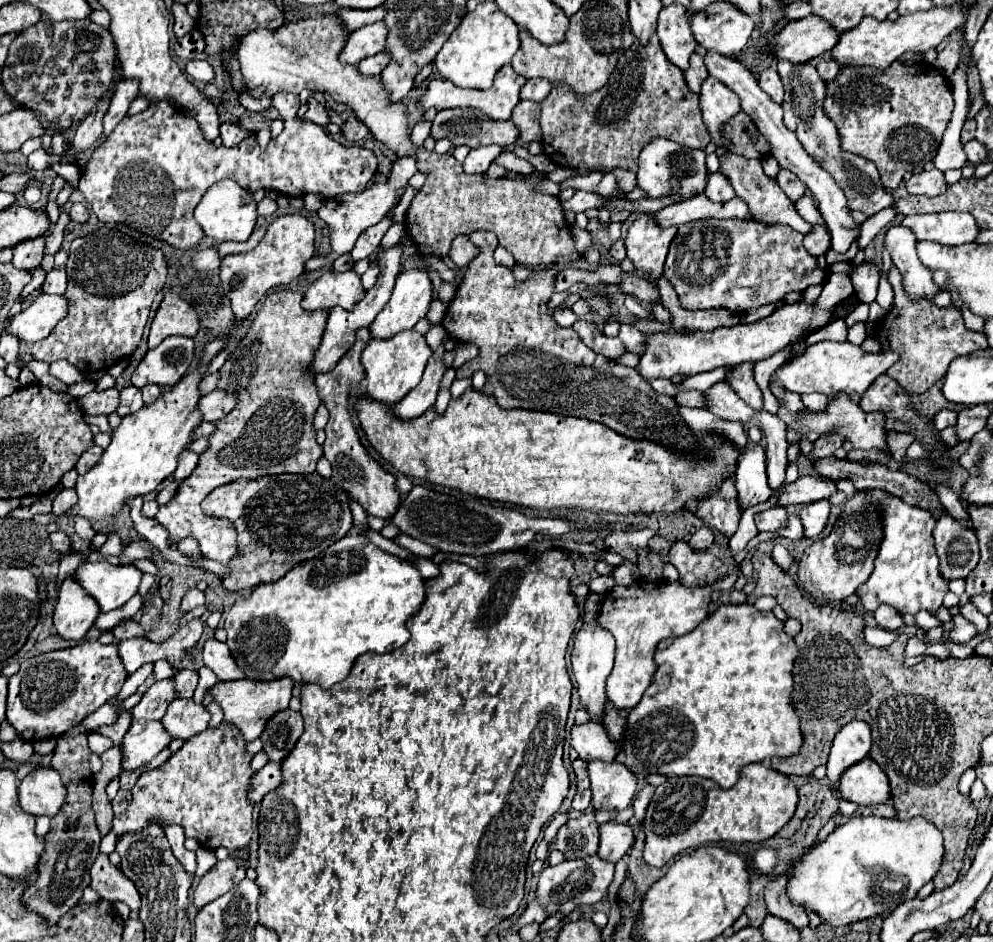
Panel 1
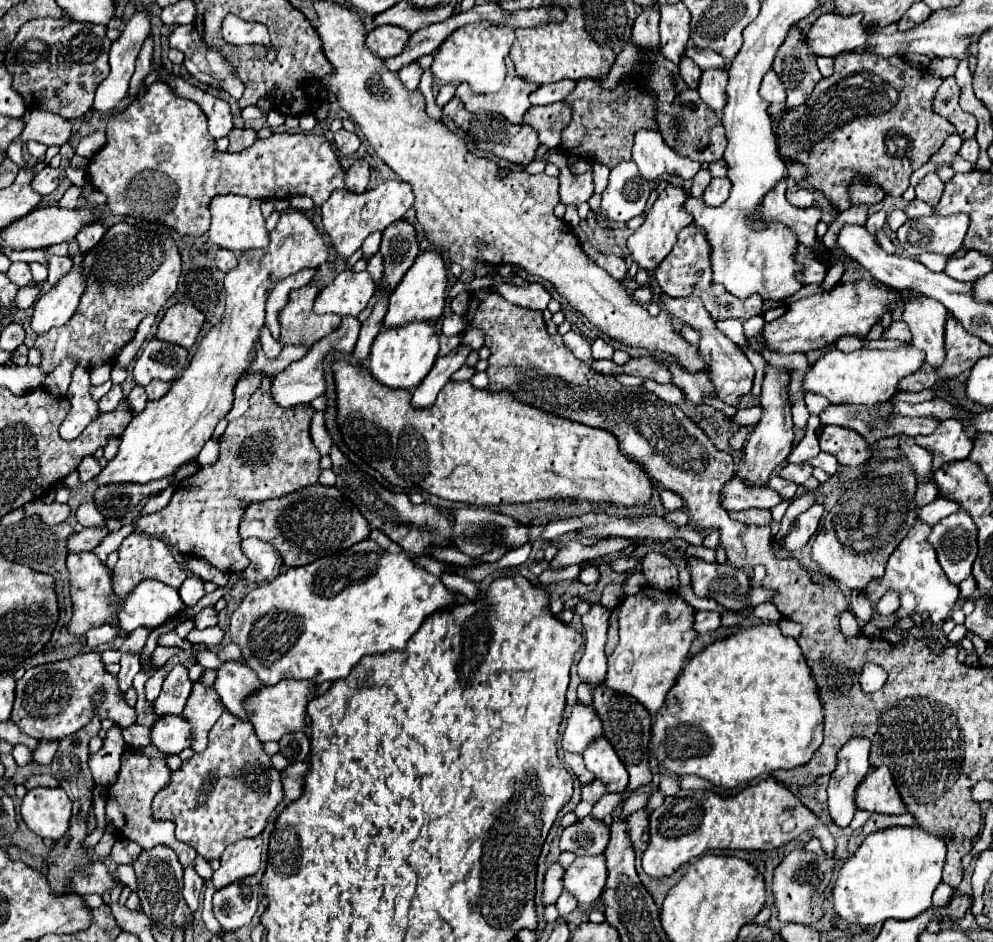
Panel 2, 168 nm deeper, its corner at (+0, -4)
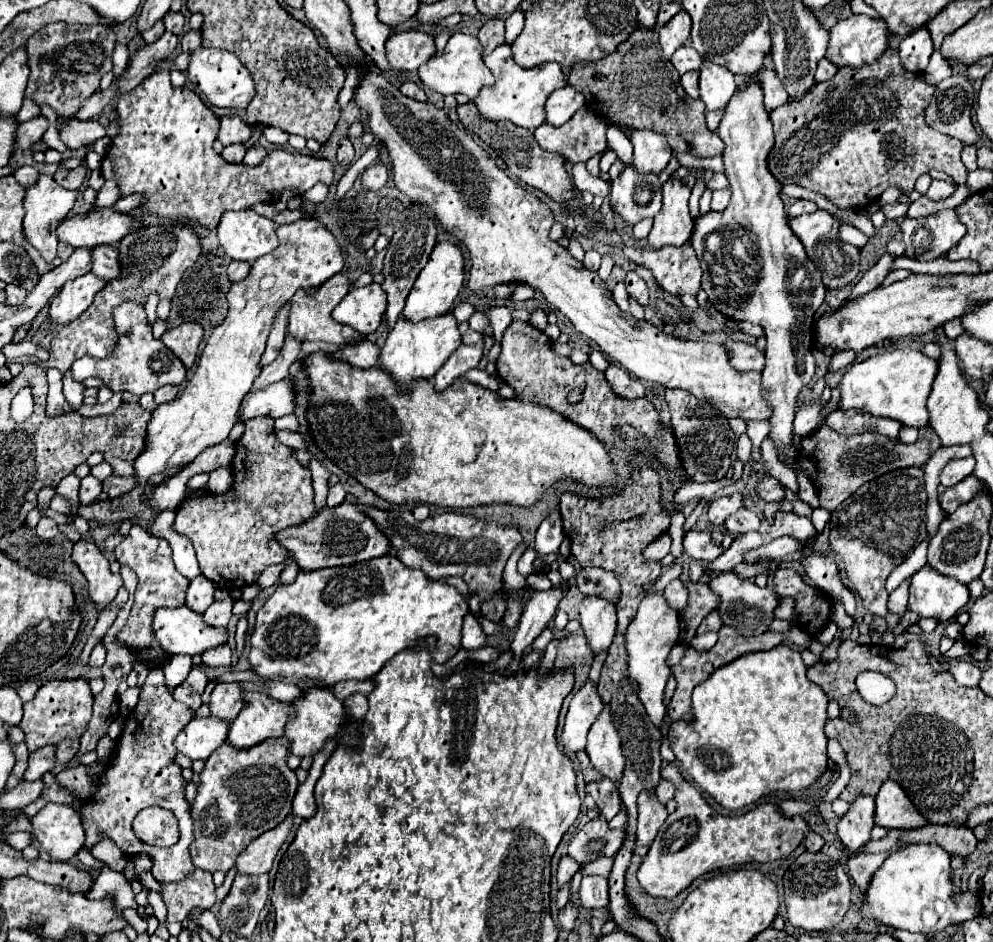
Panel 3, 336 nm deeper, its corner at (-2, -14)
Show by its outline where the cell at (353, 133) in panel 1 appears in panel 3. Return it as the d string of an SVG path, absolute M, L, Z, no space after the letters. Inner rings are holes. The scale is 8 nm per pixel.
M344 138L344 140L340 140L340 146L338 146L338 162L344 166L350 166L352 160L354 160L352 142L348 138Z

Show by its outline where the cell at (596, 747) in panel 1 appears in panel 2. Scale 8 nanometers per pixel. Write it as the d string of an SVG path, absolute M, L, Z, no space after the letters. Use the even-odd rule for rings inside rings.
M574 706L572 714L566 720L566 728L562 734L562 748L566 752L582 754L596 738L602 736L602 722L596 712L588 706Z

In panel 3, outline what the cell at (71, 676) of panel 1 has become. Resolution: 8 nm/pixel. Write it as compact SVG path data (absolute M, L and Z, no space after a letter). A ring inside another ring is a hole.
M52 680L40 688L34 700L24 704L24 718L20 728L26 734L26 746L30 752L46 746L58 744L66 738L80 738L92 716L92 694L88 680Z

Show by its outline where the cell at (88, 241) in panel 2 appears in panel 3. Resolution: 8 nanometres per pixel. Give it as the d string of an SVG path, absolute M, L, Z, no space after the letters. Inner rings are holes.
M96 246L94 248L94 268L96 276L104 278L104 280L114 280L120 278L120 258L118 258L118 250L114 250L112 246Z

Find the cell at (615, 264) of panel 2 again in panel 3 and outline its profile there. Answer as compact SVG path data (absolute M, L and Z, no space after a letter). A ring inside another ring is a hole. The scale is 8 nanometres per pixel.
M620 282L620 284L616 284L616 288L614 288L612 296L614 296L614 302L618 304L618 308L620 308L622 312L628 312L630 302L628 302L628 292L626 292L626 288L624 288L624 284L622 284L622 282Z

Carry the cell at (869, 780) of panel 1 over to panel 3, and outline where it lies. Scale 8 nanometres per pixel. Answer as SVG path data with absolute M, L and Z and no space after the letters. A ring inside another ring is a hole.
M886 780L876 796L876 824L884 828L912 830L926 826L928 820L918 812L898 782Z

